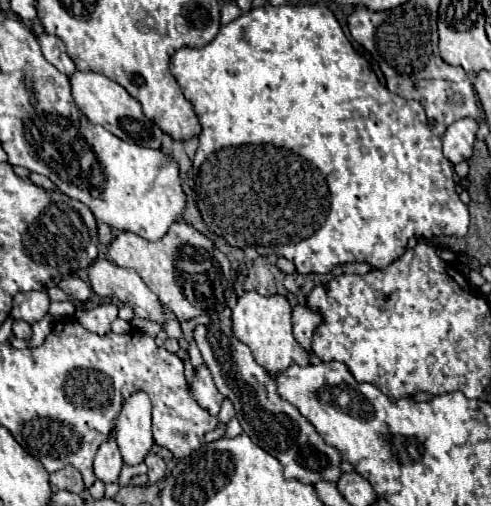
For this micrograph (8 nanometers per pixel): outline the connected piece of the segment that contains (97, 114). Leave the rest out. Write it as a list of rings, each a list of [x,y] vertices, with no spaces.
[[[75,71],[73,75],[69,75],[69,83],[71,83],[71,93],[73,93],[77,107],[87,115],[87,119],[91,123],[105,127],[109,133],[117,135],[119,139],[123,139],[127,143],[137,143],[141,147],[151,147],[151,149],[161,147],[163,133],[159,131],[159,127],[153,121],[149,121],[143,115],[139,101],[133,99],[119,83],[107,79],[101,73],[95,73],[95,71]]]

